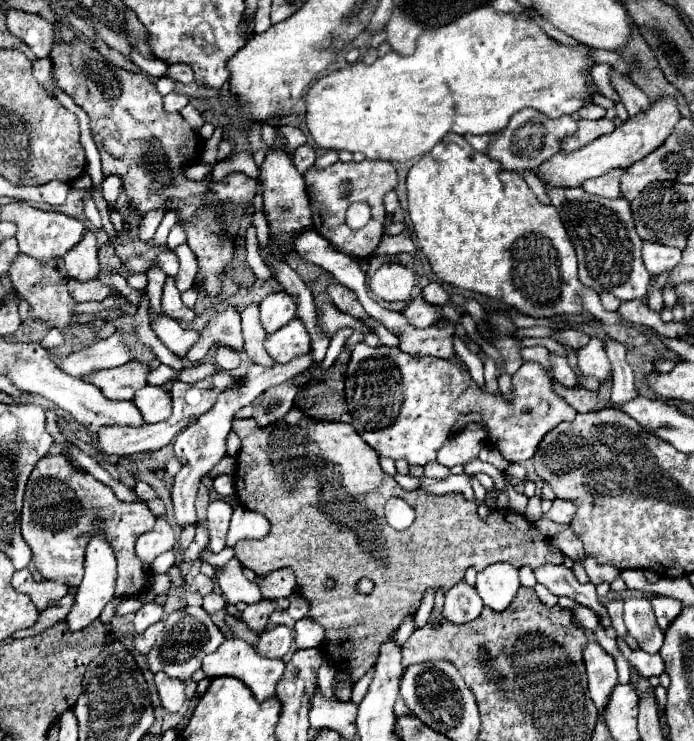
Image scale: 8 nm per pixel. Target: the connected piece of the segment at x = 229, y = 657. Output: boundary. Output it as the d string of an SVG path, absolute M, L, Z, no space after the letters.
M228 638L212 656L204 656L204 672L208 678L234 676L252 690L252 694L258 702L264 702L264 700L276 696L276 684L284 672L284 662L280 658L274 658L274 660L262 658L262 656L254 654L254 650L248 642L238 640L238 638Z

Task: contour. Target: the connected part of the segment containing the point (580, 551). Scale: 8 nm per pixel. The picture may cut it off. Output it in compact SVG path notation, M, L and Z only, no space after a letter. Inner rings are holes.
M566 528L566 530L558 532L558 534L554 536L554 540L556 540L556 544L560 546L560 550L562 550L566 556L570 556L572 560L574 560L574 558L584 558L584 548L582 548L582 542L580 542L580 536L578 536L572 528Z

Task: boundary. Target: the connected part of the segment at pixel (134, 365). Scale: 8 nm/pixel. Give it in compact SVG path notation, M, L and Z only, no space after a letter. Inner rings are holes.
M130 360L118 368L90 372L82 380L96 384L96 388L100 388L112 400L132 400L134 392L148 384L146 382L148 374L150 374L148 364L140 360Z

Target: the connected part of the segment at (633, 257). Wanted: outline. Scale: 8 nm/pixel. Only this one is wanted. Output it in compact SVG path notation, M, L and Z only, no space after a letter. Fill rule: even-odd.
M542 182L542 186L550 198L550 204L558 208L566 232L574 244L578 256L578 280L596 294L612 294L618 300L644 298L650 272L642 264L642 240L632 222L630 202L624 198L608 200L592 196L582 188L556 188L546 182Z

